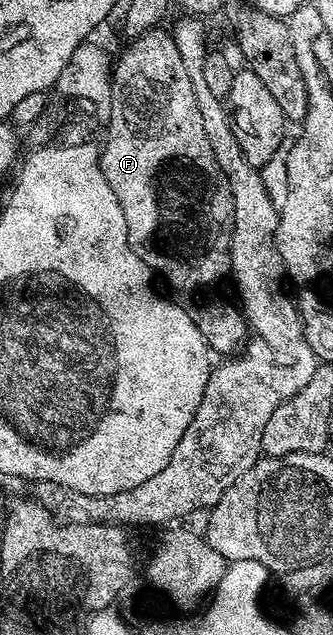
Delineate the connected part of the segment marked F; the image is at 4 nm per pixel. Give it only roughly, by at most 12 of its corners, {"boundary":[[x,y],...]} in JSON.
{"boundary":[[173,33],[113,63],[98,163],[128,244],[215,355],[232,188]]}

